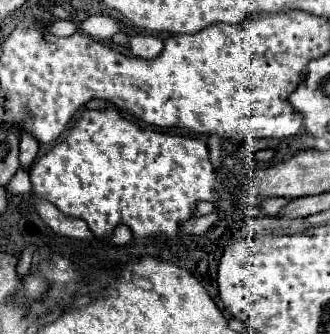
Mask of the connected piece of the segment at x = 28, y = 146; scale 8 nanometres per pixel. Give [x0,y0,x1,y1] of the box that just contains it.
[19,132,39,168]

